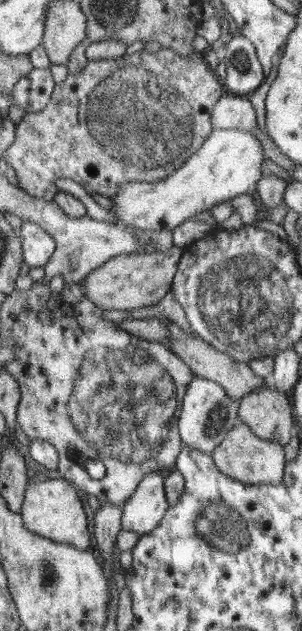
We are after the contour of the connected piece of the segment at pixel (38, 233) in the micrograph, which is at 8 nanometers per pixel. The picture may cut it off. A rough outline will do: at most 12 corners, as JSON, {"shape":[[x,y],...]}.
{"shape":[[23,221],[25,262],[44,267],[54,238],[38,224]]}

